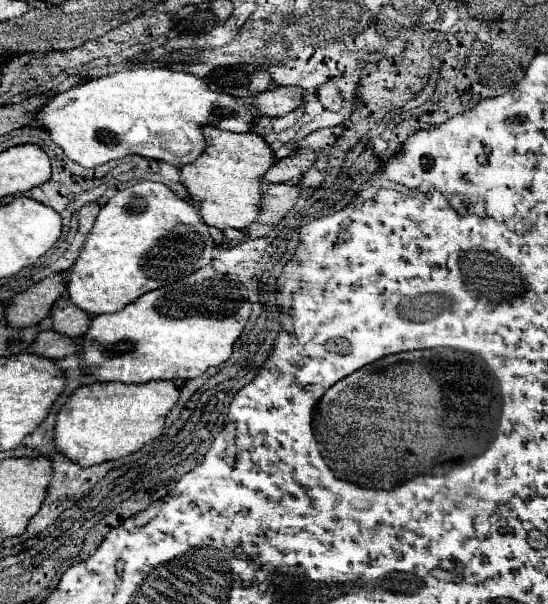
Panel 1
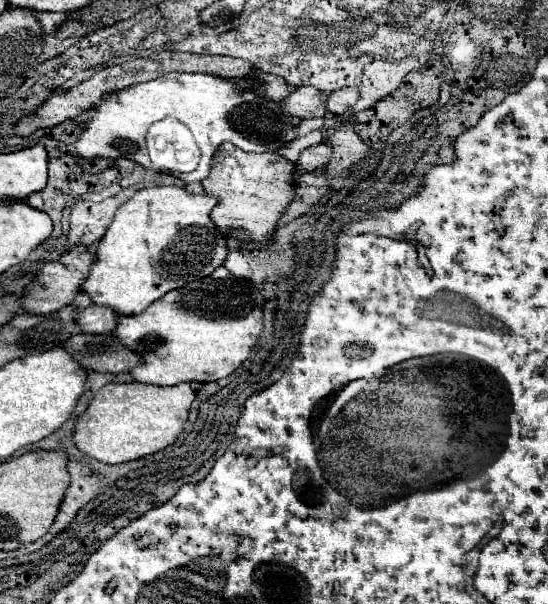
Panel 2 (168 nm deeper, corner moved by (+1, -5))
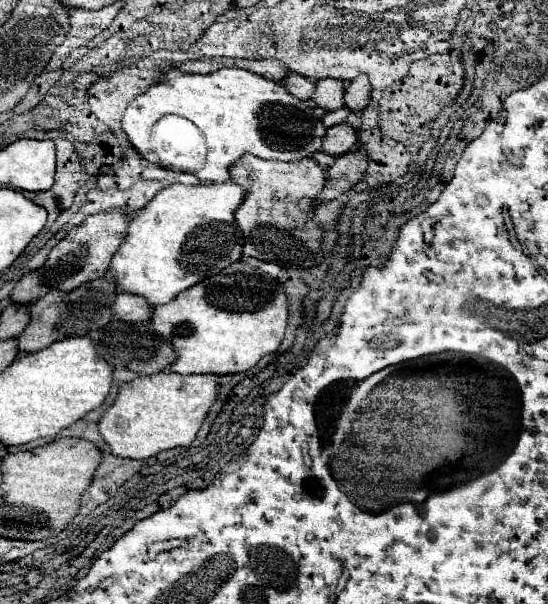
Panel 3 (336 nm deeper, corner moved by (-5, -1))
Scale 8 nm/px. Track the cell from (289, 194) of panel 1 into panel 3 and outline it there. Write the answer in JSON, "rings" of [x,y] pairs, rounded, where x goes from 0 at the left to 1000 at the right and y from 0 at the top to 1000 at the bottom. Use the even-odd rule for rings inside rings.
{"rings":[[[650,248],[639,255],[617,258],[609,265],[609,272],[599,275],[599,281],[595,281],[595,305],[577,334],[584,338],[588,325],[591,325],[591,334],[617,328],[624,318],[646,311],[646,305],[653,305],[661,298],[664,285],[668,285],[668,252]]]}

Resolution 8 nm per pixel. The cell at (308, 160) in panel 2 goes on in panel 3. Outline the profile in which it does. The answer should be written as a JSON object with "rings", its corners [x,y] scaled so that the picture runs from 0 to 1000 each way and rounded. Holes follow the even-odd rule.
{"rings":[[[617,205],[617,219],[599,215],[588,235],[588,252],[602,258],[635,255],[650,242],[650,215],[635,205]]]}

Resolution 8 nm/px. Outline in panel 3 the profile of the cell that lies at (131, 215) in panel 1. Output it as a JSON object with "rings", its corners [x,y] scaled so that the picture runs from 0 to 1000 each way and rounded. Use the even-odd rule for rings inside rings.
{"rings":[[[310,305],[296,311],[234,368],[234,384],[201,447],[219,483],[259,490],[274,507],[303,503],[332,480],[398,454],[442,427],[445,394],[427,374],[427,348],[445,328],[445,311],[405,305]]]}

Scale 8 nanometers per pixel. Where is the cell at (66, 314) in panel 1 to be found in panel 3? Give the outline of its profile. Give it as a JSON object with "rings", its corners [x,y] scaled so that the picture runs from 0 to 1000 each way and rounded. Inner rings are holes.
{"rings":[[[215,487],[204,503],[204,523],[226,533],[270,533],[277,510],[245,487]]]}

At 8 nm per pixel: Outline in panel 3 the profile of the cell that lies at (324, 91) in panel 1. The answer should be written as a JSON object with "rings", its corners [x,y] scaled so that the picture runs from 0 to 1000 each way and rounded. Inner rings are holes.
{"rings":[[[661,123],[650,132],[631,139],[628,172],[642,185],[657,185],[657,182],[664,182],[672,175],[672,169],[675,169],[675,139],[672,139],[672,126]]]}

